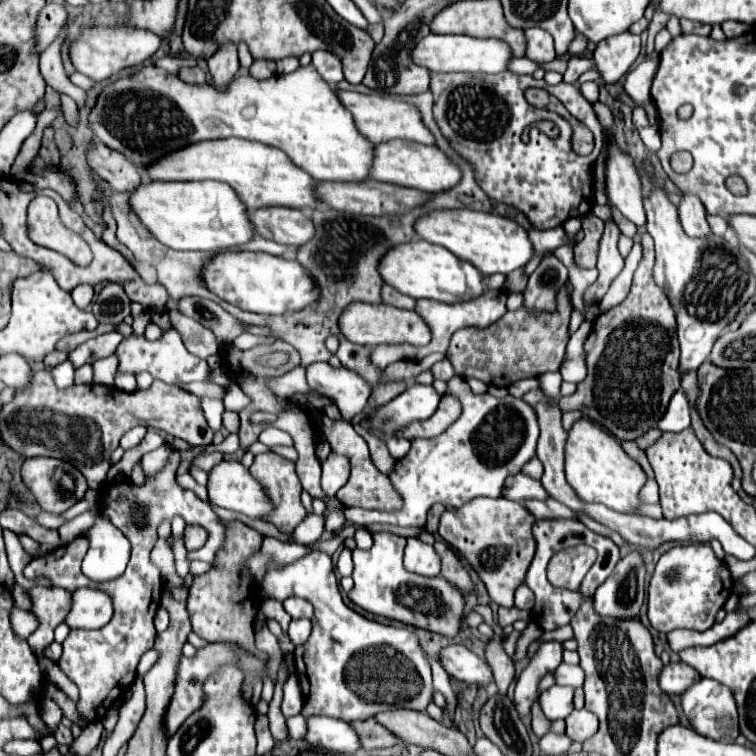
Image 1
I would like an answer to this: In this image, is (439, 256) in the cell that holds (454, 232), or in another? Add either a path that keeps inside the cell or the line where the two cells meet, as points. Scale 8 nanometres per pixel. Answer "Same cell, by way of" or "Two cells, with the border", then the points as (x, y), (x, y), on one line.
Two cells, with the border (417, 239), (421, 238), (435, 245), (442, 245), (451, 253), (457, 255), (459, 259), (465, 259), (465, 261), (472, 263), (481, 273), (492, 275)

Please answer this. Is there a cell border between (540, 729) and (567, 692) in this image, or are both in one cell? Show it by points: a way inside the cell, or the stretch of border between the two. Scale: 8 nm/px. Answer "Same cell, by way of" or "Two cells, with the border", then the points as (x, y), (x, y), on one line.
Two cells, with the border (537, 699), (540, 703), (541, 709), (543, 710), (543, 713), (546, 715), (546, 718), (551, 721)

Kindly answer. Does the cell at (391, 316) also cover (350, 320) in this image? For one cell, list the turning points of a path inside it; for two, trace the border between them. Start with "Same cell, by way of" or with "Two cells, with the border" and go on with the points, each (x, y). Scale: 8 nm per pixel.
Same cell, by way of (370, 321)

